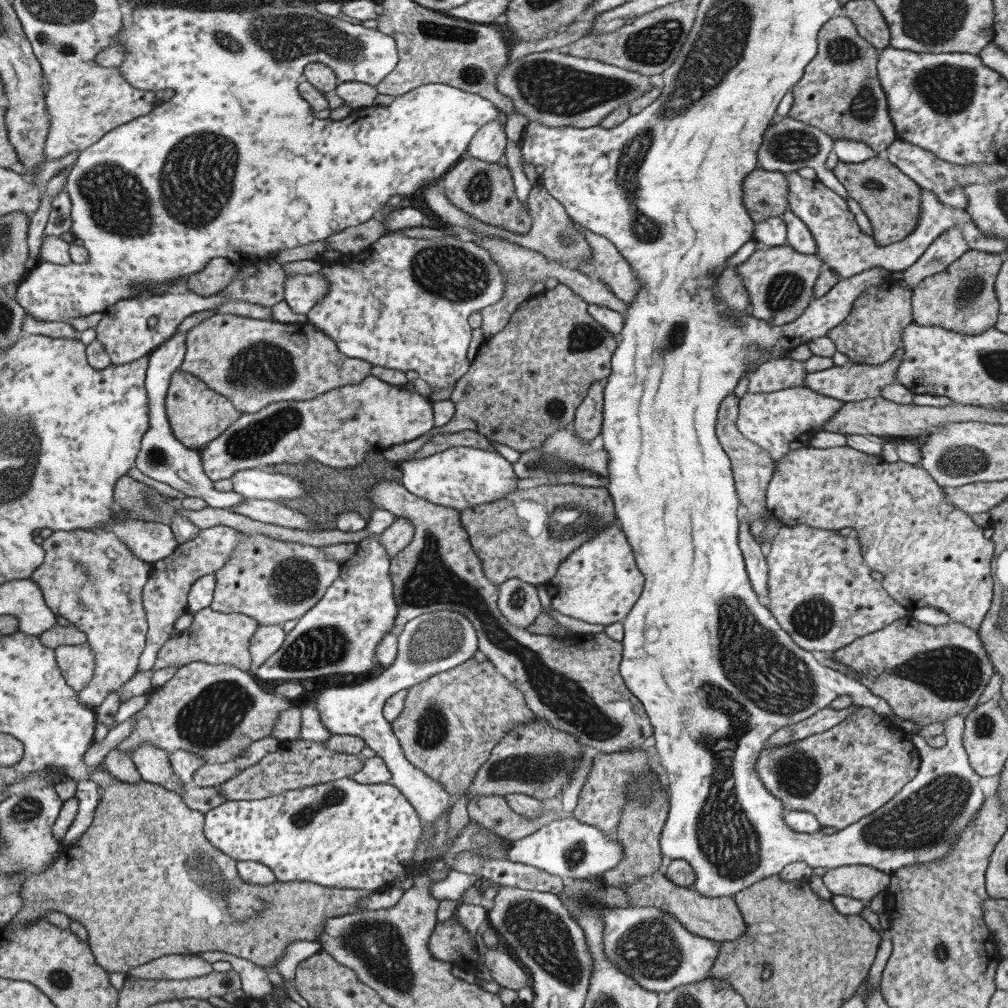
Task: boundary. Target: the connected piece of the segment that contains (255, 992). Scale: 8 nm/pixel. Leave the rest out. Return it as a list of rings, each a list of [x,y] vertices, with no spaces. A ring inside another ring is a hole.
[[[204,952],[196,954],[199,958],[213,963],[216,961],[227,961],[240,979],[240,990],[245,997],[251,999],[261,999],[271,992],[273,984],[267,979],[267,976],[260,966],[249,962],[243,958],[235,957],[223,952]]]

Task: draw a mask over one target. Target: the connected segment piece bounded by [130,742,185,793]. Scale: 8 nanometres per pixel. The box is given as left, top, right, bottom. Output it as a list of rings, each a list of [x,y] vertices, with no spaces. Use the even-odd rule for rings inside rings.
[[[147,742],[139,744],[130,754],[130,759],[143,781],[159,784],[173,793],[184,790],[185,784],[174,775],[168,754],[154,744]]]

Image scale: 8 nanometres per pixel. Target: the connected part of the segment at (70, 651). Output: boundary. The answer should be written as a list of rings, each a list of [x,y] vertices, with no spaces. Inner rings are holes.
[[[86,643],[58,646],[54,649],[54,659],[66,685],[75,691],[81,690],[94,675],[93,653]]]

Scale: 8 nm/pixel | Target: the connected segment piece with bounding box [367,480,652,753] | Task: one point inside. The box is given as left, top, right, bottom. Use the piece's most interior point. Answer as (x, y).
(573, 683)

